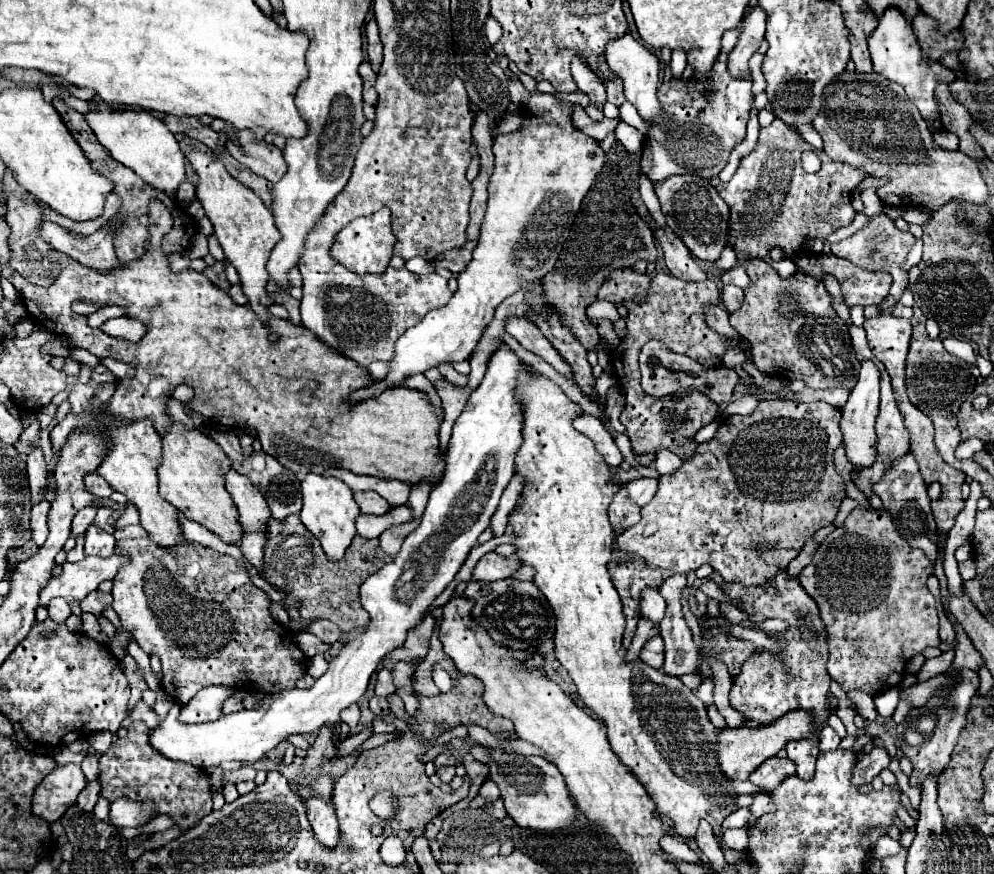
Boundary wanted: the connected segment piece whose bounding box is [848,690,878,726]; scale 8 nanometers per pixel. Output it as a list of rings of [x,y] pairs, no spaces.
[[[851,690],[848,692],[848,696],[855,703],[859,714],[866,719],[865,726],[868,726],[876,719],[878,713],[871,696],[859,690]]]

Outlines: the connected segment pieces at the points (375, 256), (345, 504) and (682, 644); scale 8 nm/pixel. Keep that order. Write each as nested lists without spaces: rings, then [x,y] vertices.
[[[380,209],[374,215],[368,217],[358,217],[354,221],[350,221],[338,235],[336,241],[332,245],[332,257],[336,261],[340,261],[342,265],[346,265],[346,269],[350,269],[352,273],[358,275],[366,275],[366,273],[384,273],[390,257],[392,257],[392,249],[394,249],[396,237],[392,233],[392,223],[390,223],[390,209]]]
[[[310,473],[302,481],[302,499],[304,499],[304,507],[300,511],[302,523],[320,541],[328,559],[330,561],[340,561],[344,557],[346,549],[350,547],[352,537],[356,535],[354,521],[360,515],[360,507],[356,505],[350,487],[344,485],[344,481],[340,481],[340,479],[334,479],[334,477],[326,479],[322,475]]]
[[[672,575],[660,585],[660,595],[666,599],[666,615],[660,621],[660,635],[666,643],[664,673],[668,675],[686,675],[694,673],[698,665],[698,647],[692,639],[692,633],[682,617],[680,591],[686,587],[686,575]]]

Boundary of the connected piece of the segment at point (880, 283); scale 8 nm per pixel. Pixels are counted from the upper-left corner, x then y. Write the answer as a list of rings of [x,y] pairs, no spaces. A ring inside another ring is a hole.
[[[800,253],[794,255],[792,261],[816,279],[822,279],[822,271],[832,273],[840,281],[842,295],[848,307],[878,305],[884,301],[892,285],[892,277],[888,273],[868,273],[866,269],[852,265],[848,259],[840,259],[834,255]]]

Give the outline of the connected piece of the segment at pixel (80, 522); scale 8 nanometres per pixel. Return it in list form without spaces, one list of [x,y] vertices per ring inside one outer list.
[[[84,507],[76,513],[74,521],[72,521],[72,535],[84,535],[86,529],[92,525],[94,521],[94,515],[96,515],[96,507]]]

